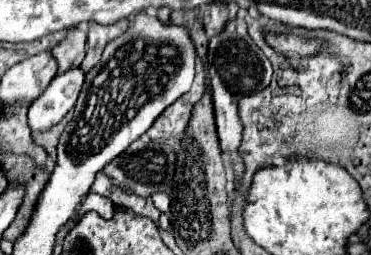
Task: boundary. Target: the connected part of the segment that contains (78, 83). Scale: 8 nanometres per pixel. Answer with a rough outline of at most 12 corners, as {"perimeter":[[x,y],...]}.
{"perimeter":[[81,68],[57,74],[29,108],[29,128],[47,130],[77,102]]}

